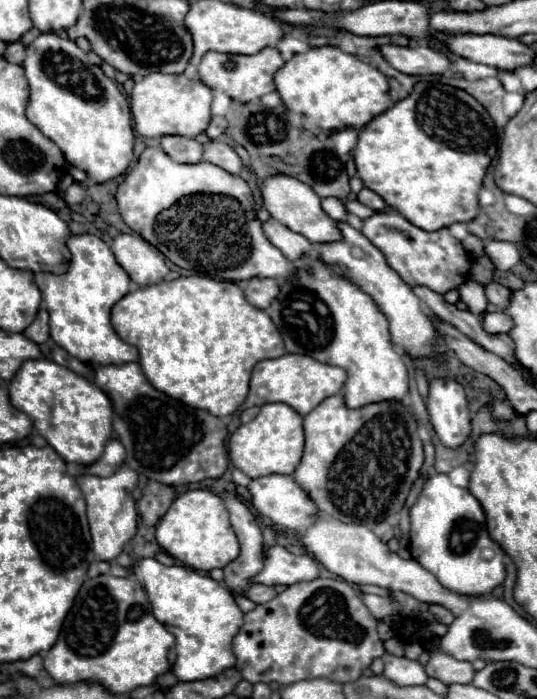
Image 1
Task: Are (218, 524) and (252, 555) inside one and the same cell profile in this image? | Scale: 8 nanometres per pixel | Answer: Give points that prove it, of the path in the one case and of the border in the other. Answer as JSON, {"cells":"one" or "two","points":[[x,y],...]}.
{"cells":"two","points":[[220,496],[226,509],[228,509],[229,522],[232,524],[236,537],[240,542],[240,555],[223,569]]}

